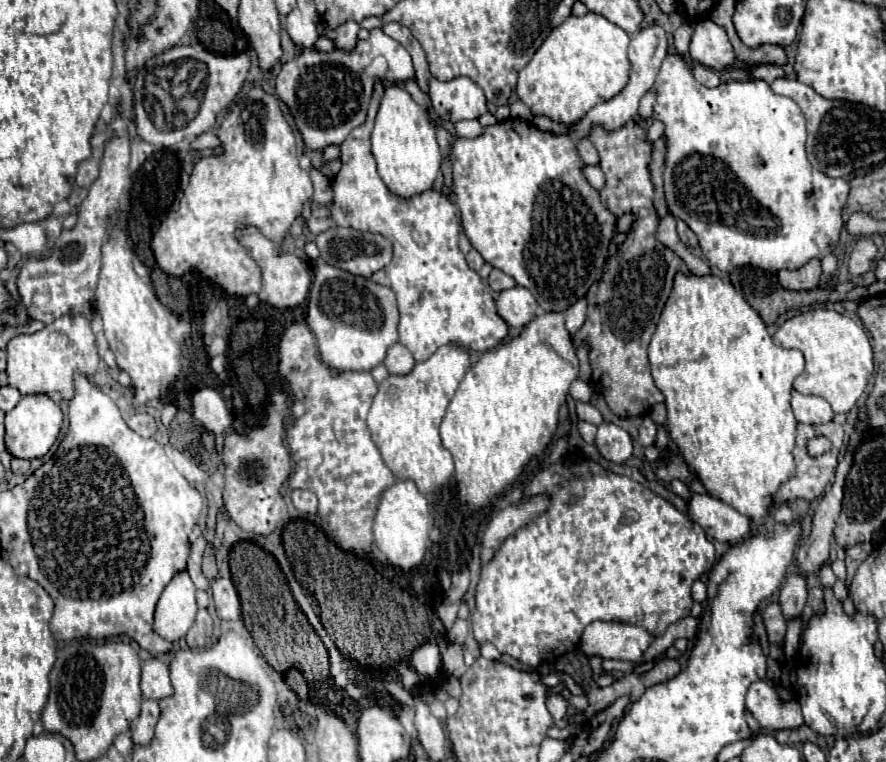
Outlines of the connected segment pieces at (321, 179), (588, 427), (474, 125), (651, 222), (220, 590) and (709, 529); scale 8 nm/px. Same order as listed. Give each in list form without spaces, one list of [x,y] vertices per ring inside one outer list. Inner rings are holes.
[[[310,168],[310,178],[312,178],[312,184],[314,184],[314,202],[322,204],[322,206],[328,206],[332,202],[332,194],[334,194],[330,178],[326,178],[316,168]]]
[[[578,422],[578,430],[580,430],[580,436],[584,438],[586,444],[594,444],[594,436],[596,436],[596,426],[594,424]]]
[[[478,120],[458,122],[454,128],[456,128],[456,134],[458,134],[460,138],[478,138],[478,136],[482,136],[482,132],[484,132],[484,128],[480,126]]]
[[[630,120],[626,122],[622,128],[618,130],[606,130],[602,126],[594,126],[588,134],[588,140],[596,146],[598,156],[600,156],[600,168],[606,176],[606,184],[600,190],[600,198],[602,203],[608,207],[610,212],[630,211],[634,214],[634,224],[624,240],[624,244],[618,248],[616,254],[612,254],[606,264],[604,264],[604,274],[600,276],[600,280],[596,280],[586,298],[588,298],[588,316],[584,326],[572,334],[572,342],[574,346],[580,346],[582,342],[588,344],[588,358],[590,358],[590,366],[592,366],[592,380],[590,386],[604,396],[606,404],[610,406],[610,410],[620,416],[620,418],[632,418],[632,416],[640,416],[646,414],[656,402],[664,402],[662,392],[656,388],[652,376],[650,376],[650,364],[648,364],[648,356],[646,356],[646,348],[650,344],[650,338],[656,330],[660,312],[672,292],[672,282],[674,276],[678,272],[682,274],[690,274],[688,266],[664,244],[660,244],[656,240],[656,228],[658,228],[658,214],[654,210],[654,186],[650,180],[650,160],[652,160],[652,142],[646,138],[646,128],[636,122]]]
[[[222,574],[212,582],[212,596],[214,596],[216,612],[222,620],[238,620],[240,618],[238,592],[228,574]]]
[[[692,494],[692,500],[688,500],[688,518],[718,542],[736,544],[752,532],[746,516],[708,494]]]

